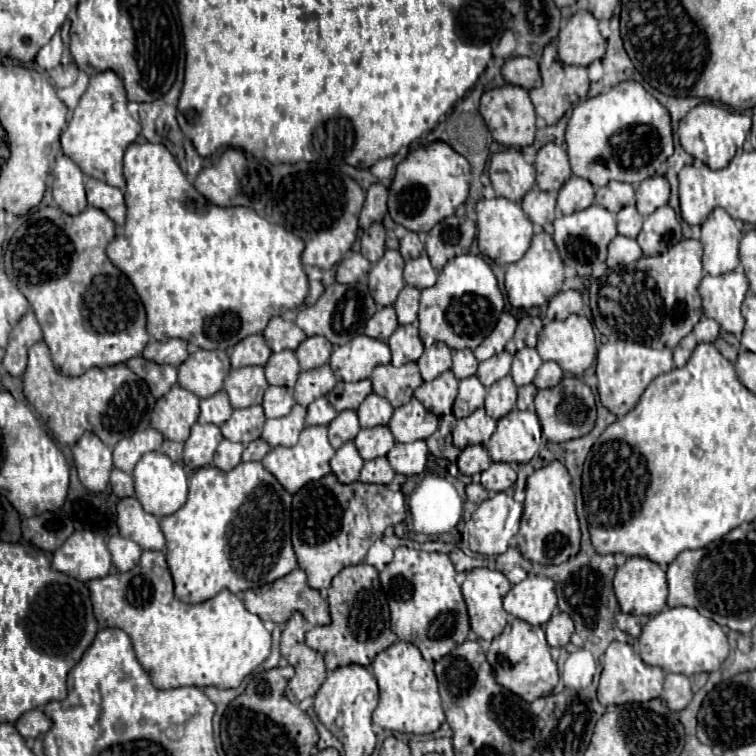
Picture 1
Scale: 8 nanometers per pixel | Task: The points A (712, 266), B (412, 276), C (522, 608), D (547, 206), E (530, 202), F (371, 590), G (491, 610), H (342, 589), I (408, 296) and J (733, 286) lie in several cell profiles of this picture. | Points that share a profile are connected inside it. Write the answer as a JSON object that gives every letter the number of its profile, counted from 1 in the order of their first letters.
{"A":1,"B":2,"C":3,"D":4,"E":4,"F":5,"G":6,"H":5,"I":7,"J":8}

